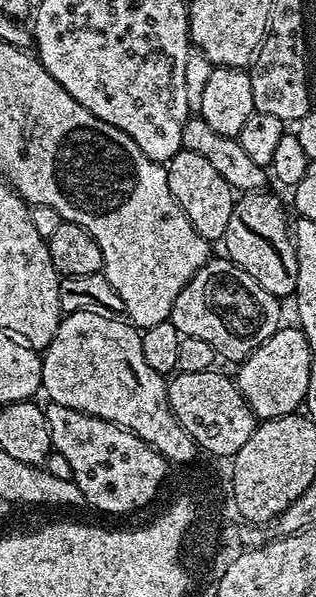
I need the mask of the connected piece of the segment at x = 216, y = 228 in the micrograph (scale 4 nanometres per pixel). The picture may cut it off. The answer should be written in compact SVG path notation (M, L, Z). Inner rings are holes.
M180 149L165 165L167 178L169 179L169 191L173 199L181 207L181 211L193 223L197 235L201 235L209 243L222 242L225 231L229 227L229 215L233 215L237 197L231 185L197 151Z

